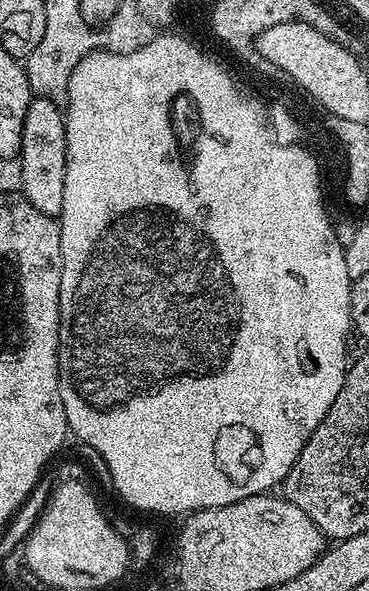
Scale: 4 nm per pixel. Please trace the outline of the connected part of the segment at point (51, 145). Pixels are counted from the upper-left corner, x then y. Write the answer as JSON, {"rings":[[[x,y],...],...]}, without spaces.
{"rings":[[[32,99],[29,110],[25,114],[23,137],[19,147],[17,163],[19,163],[19,184],[21,194],[41,214],[49,214],[56,218],[65,206],[65,162],[67,161],[67,125],[60,105],[54,101]]]}

